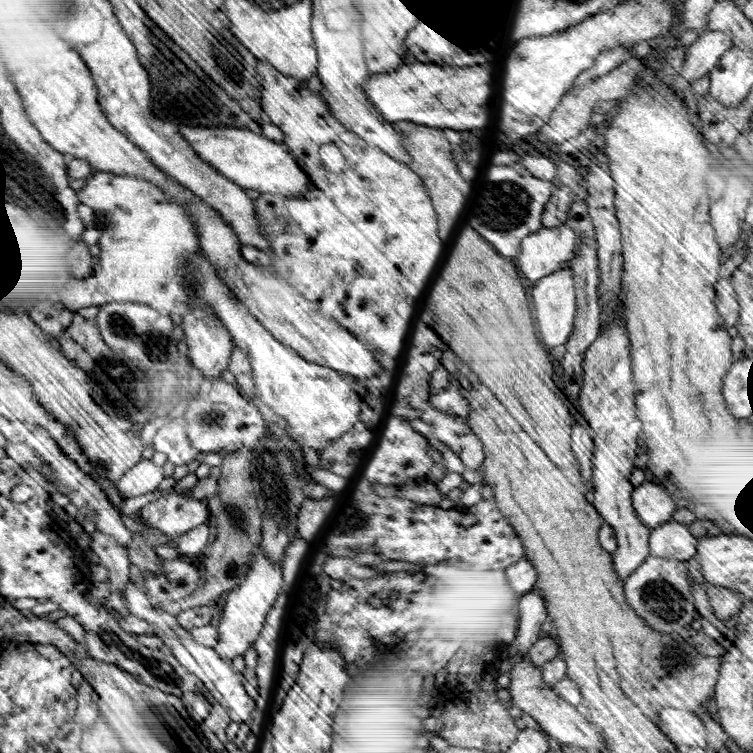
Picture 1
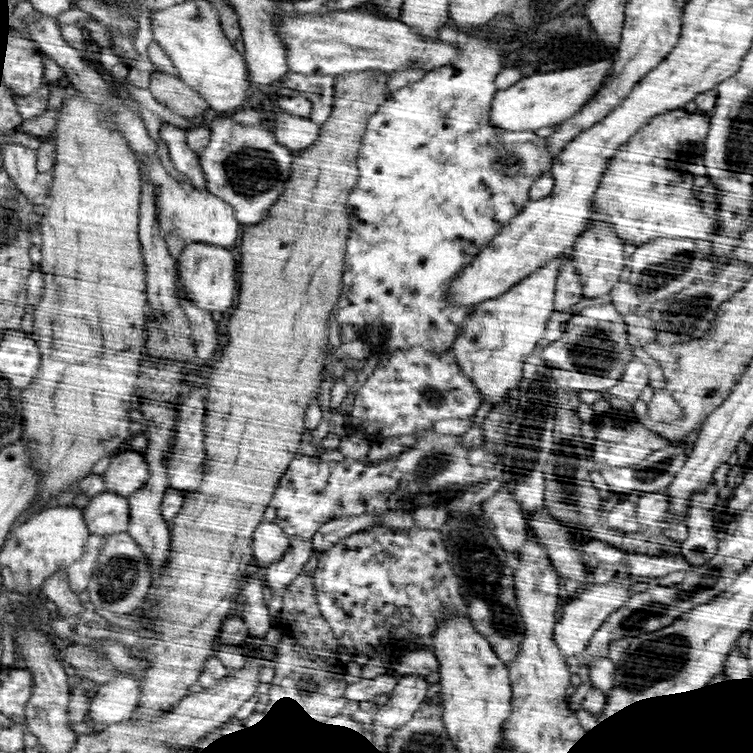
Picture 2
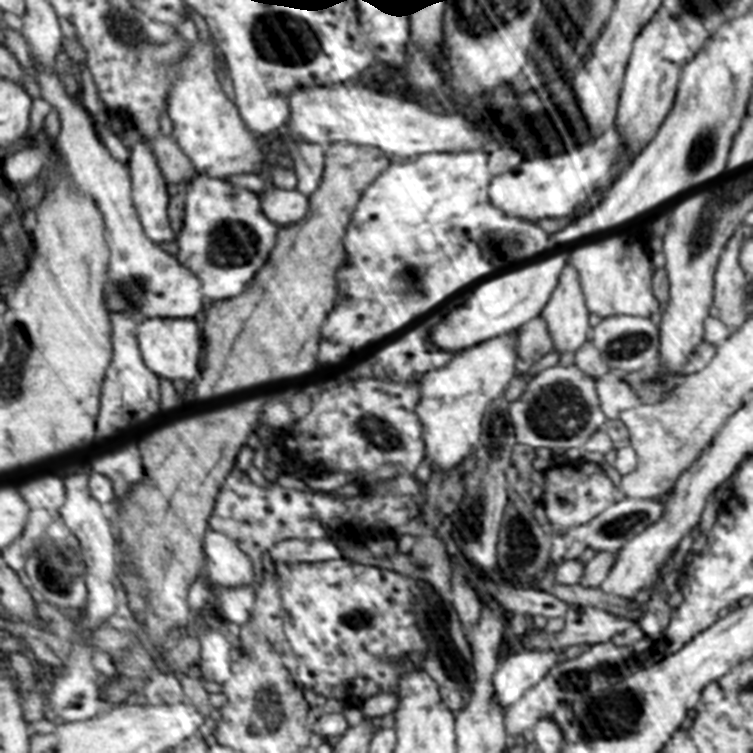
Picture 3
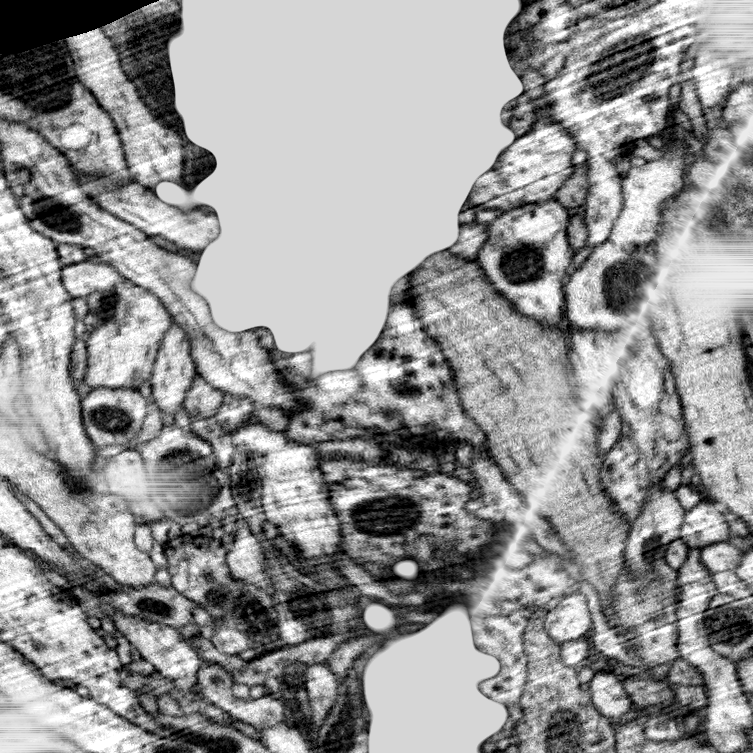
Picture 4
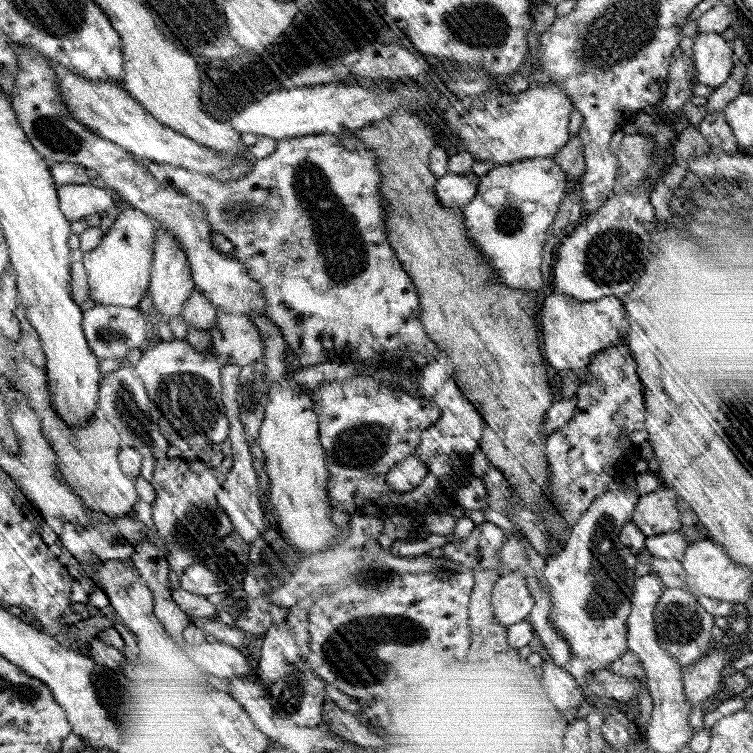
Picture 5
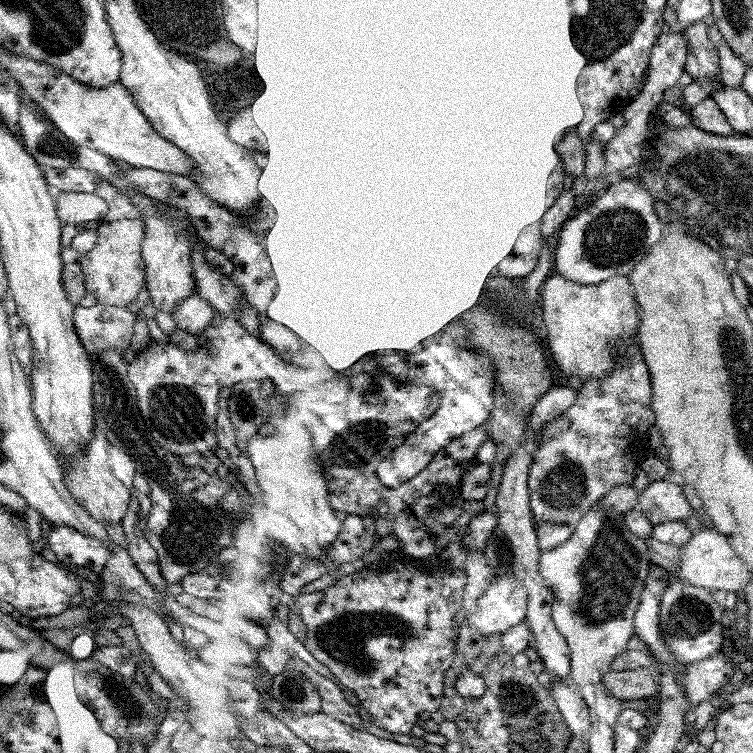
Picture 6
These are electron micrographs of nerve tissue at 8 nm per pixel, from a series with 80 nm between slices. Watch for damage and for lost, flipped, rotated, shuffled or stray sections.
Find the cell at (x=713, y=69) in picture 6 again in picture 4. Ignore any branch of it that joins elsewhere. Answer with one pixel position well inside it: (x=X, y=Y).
(x=712, y=75)

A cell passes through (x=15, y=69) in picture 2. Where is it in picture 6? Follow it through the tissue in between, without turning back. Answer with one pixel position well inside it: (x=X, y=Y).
(x=743, y=114)

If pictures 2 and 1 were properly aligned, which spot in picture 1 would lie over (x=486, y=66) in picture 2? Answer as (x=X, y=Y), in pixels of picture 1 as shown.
(x=286, y=116)

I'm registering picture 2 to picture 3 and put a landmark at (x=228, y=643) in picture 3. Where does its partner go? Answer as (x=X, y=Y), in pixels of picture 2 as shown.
(x=266, y=620)

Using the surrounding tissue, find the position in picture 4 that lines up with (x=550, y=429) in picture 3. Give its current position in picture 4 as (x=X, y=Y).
(x=199, y=504)

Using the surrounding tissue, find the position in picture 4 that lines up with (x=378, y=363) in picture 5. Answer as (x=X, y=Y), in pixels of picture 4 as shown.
(x=403, y=439)

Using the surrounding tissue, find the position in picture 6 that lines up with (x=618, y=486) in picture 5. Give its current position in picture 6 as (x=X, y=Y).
(x=625, y=471)

